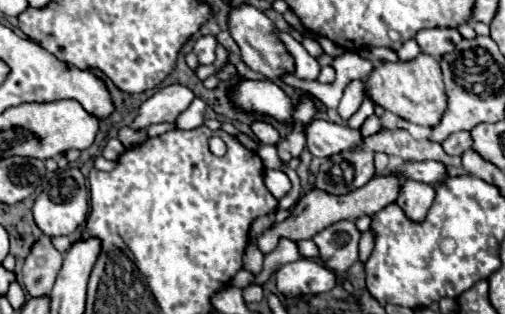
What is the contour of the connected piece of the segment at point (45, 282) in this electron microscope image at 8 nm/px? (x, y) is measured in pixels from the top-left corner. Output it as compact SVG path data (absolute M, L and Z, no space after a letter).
M42 235L30 249L22 267L22 279L32 297L48 295L54 279L62 267L62 253L58 253L48 235Z

